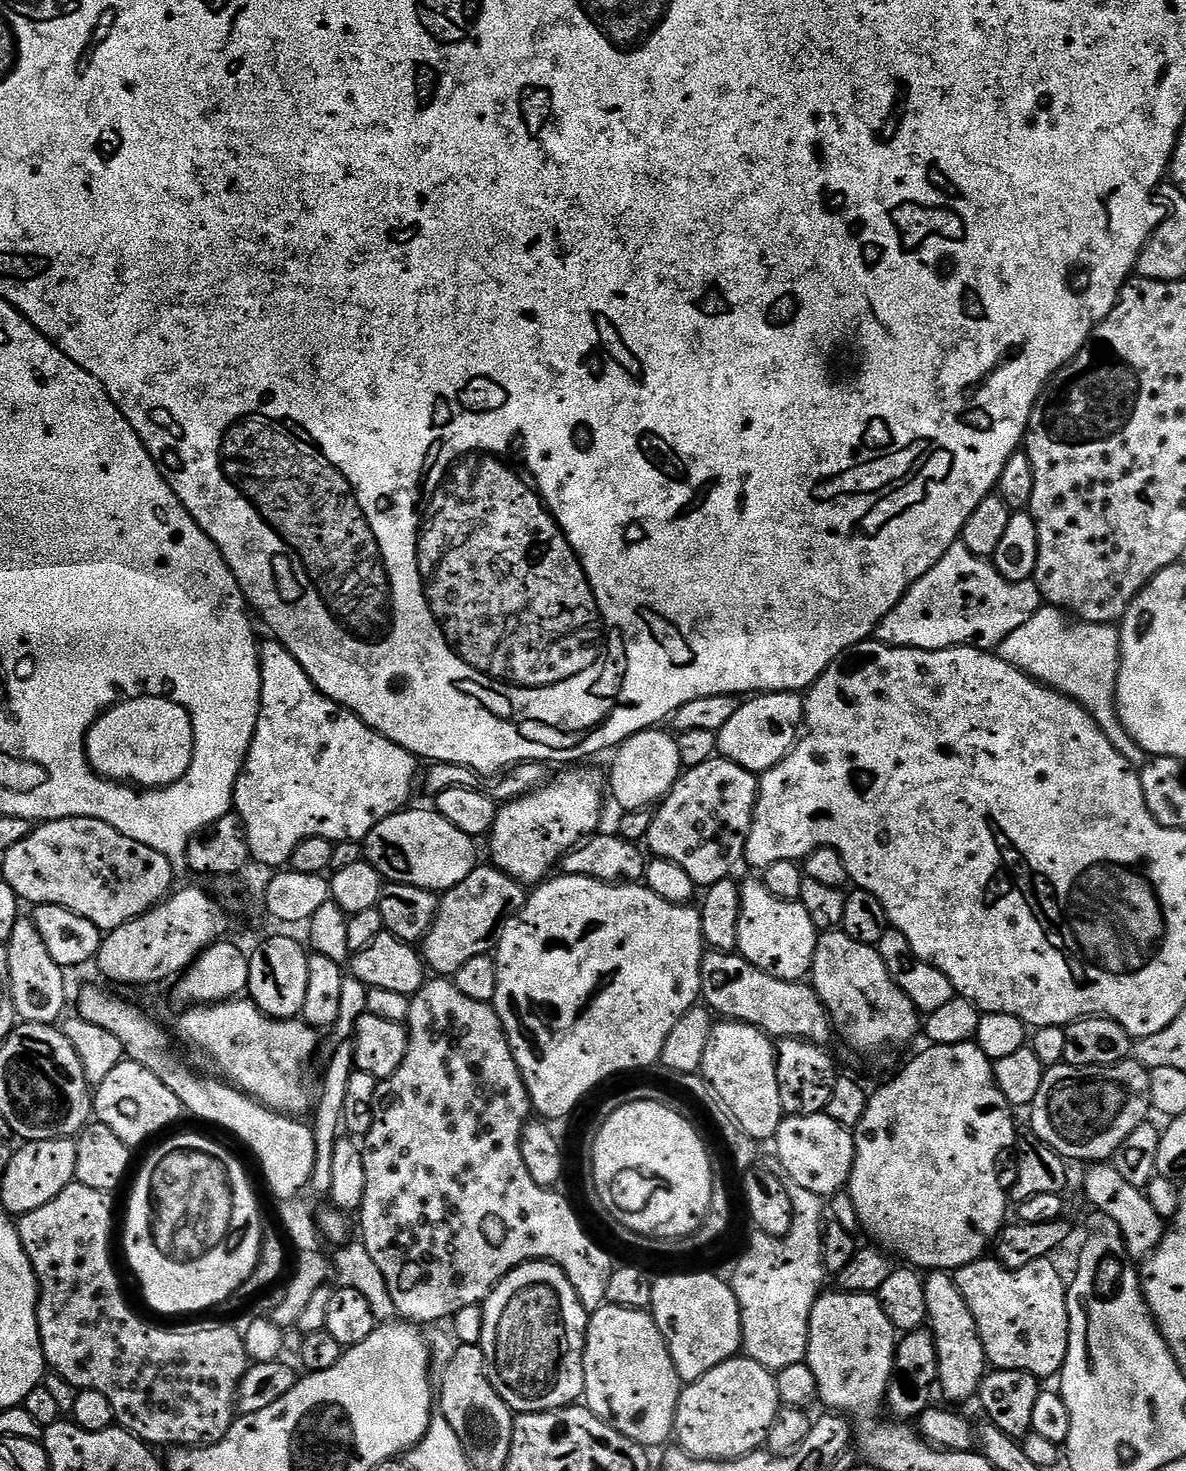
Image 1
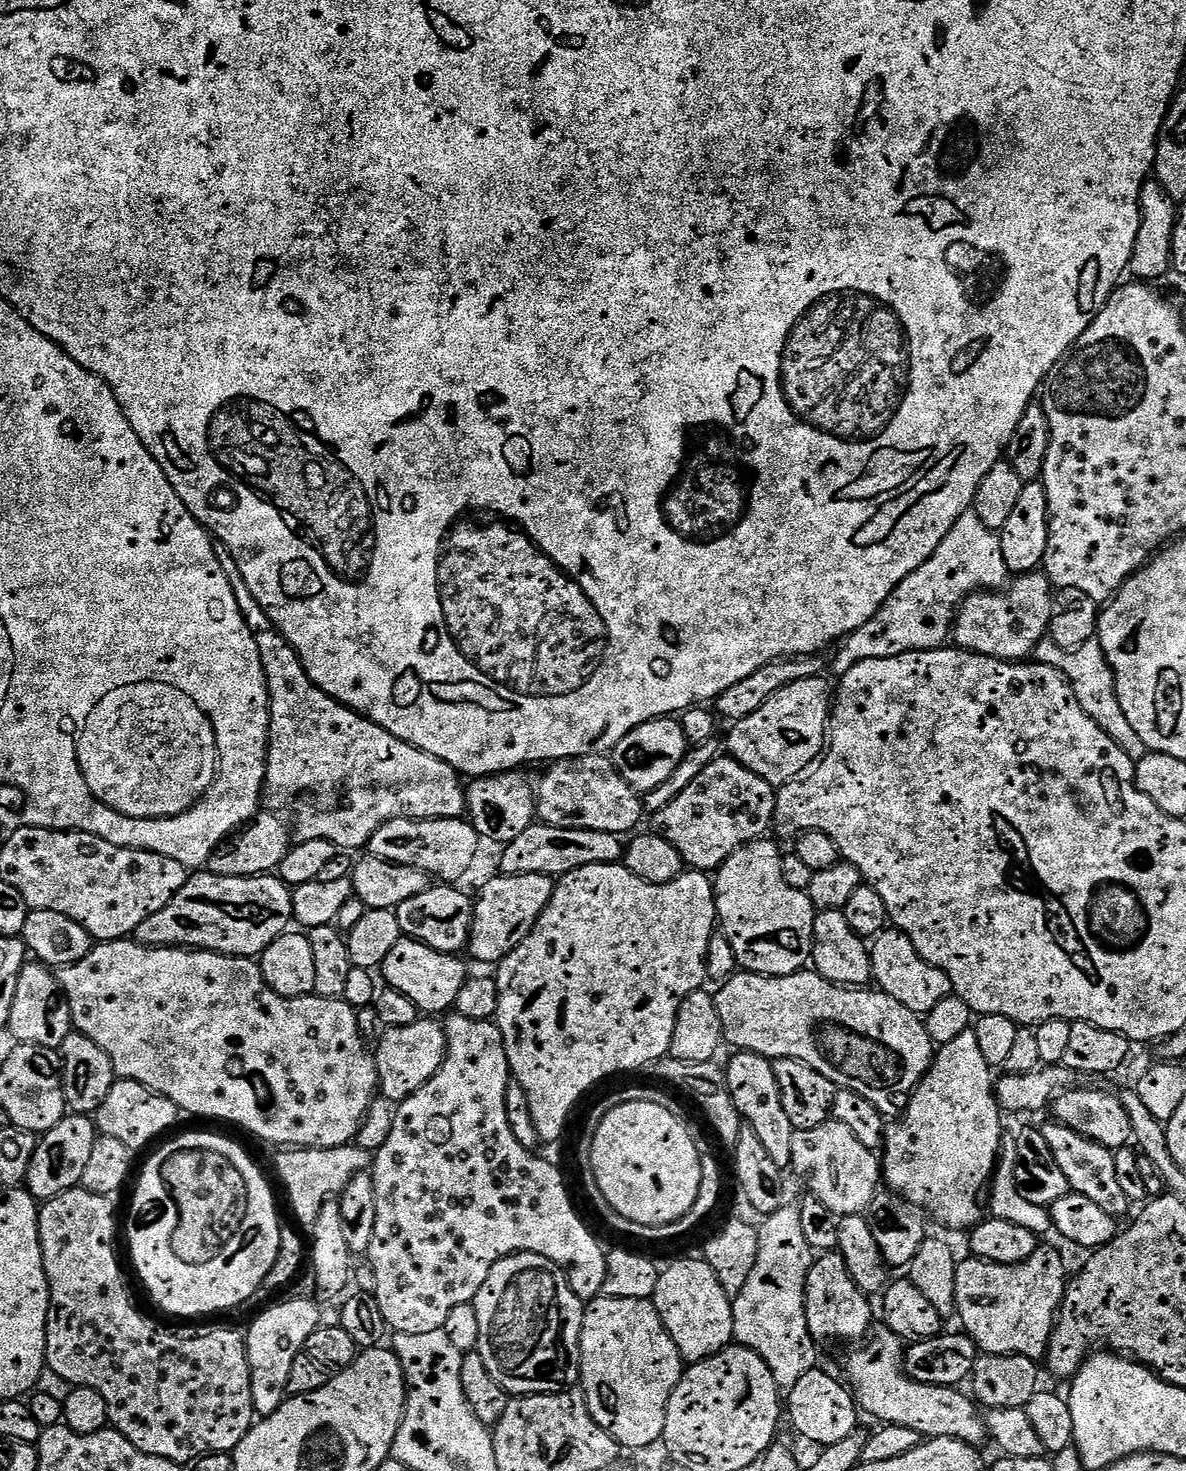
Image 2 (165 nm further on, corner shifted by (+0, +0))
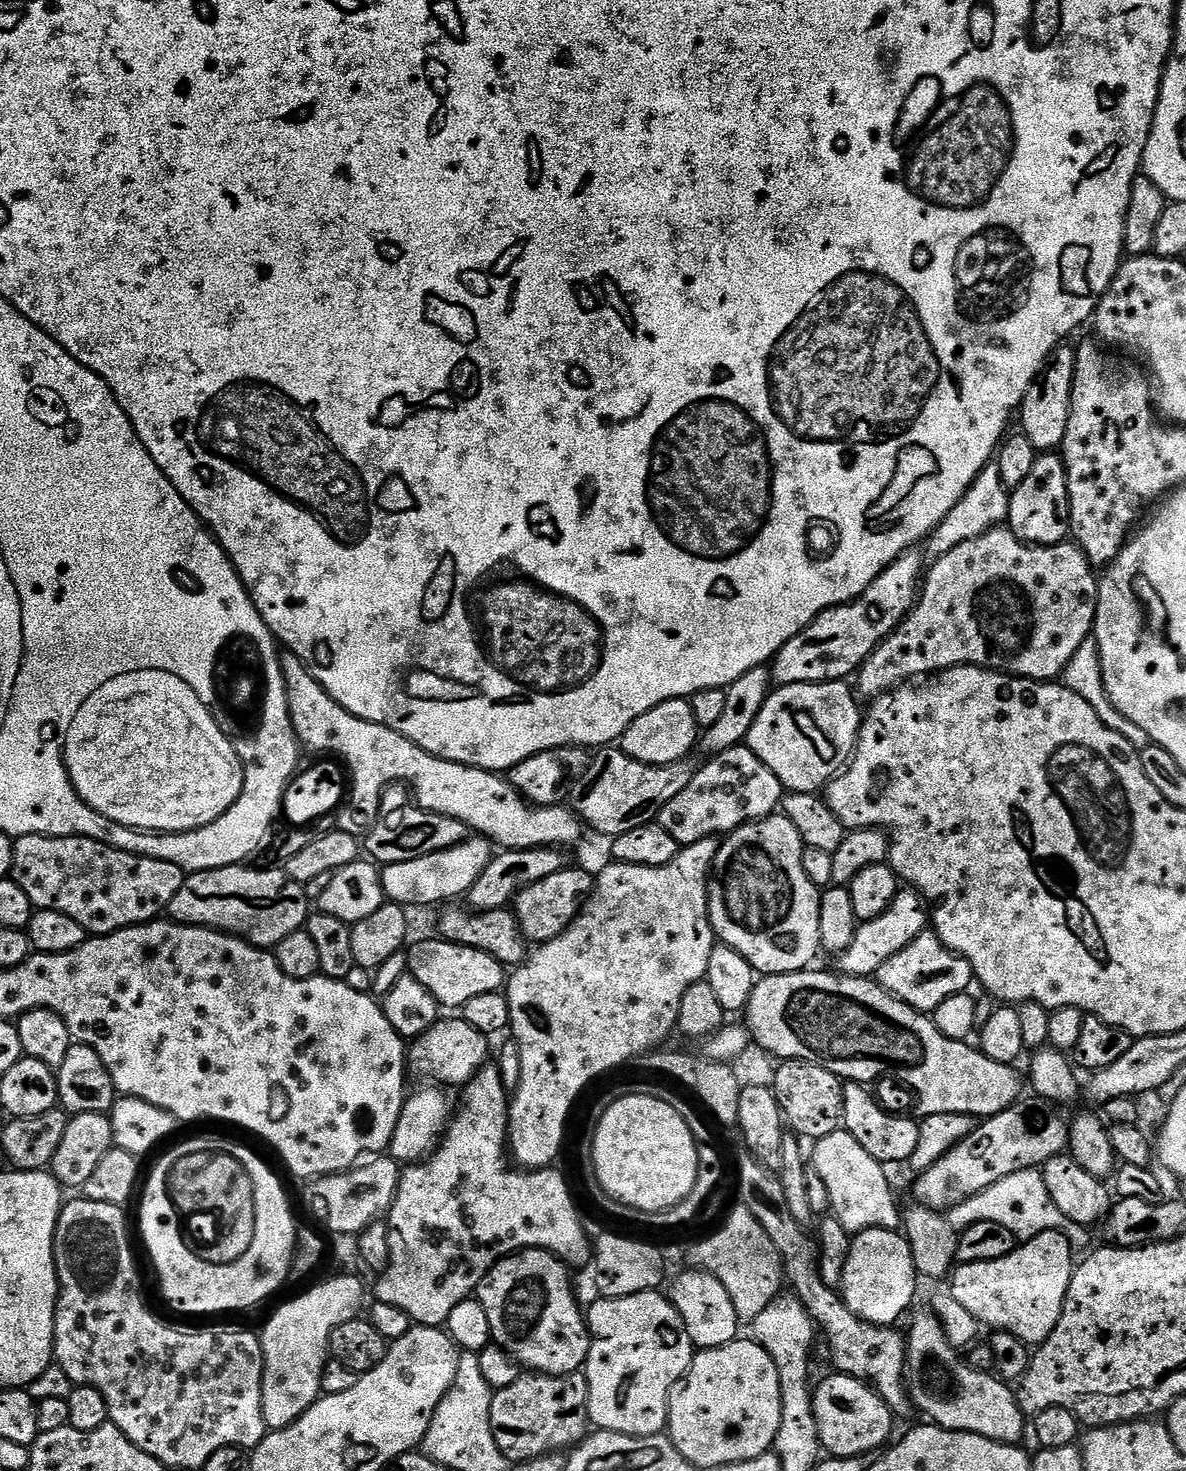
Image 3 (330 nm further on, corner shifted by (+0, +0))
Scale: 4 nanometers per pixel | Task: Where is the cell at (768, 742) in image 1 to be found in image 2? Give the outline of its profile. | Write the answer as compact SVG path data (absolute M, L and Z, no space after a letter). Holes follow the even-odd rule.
M823 675L811 676L798 682L790 682L778 694L774 694L750 718L742 718L731 725L732 733L726 740L726 748L730 751L731 759L737 760L742 766L746 766L754 774L758 774L763 780L768 780L774 786L783 786L790 780L797 779L801 774L807 773L821 759L826 748L826 737L830 732L830 717L834 703L833 685L824 681Z

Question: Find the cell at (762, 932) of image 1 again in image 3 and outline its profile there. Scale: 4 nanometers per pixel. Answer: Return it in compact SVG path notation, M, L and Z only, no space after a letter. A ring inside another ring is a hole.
M773 814L765 820L754 820L737 828L721 843L716 861L712 863L708 917L716 939L727 948L738 950L738 954L742 954L742 958L746 958L746 962L750 962L750 966L764 976L805 971L816 952L821 951L818 914L822 892L810 878L806 878L806 870L802 870L805 850L804 840L798 830L794 830L794 822L782 814Z

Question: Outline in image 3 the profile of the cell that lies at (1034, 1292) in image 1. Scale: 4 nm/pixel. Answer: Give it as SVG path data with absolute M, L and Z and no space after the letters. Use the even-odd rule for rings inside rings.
M1043 1232L1032 1240L1023 1241L1013 1248L1006 1258L994 1258L990 1262L974 1262L960 1264L951 1273L952 1288L950 1295L958 1298L970 1314L979 1320L981 1325L998 1332L1009 1332L1029 1346L1039 1346L1050 1338L1054 1326L1058 1326L1058 1318L1062 1318L1062 1306L1066 1302L1068 1287L1072 1281L1074 1271L1074 1249L1072 1243L1062 1232Z

